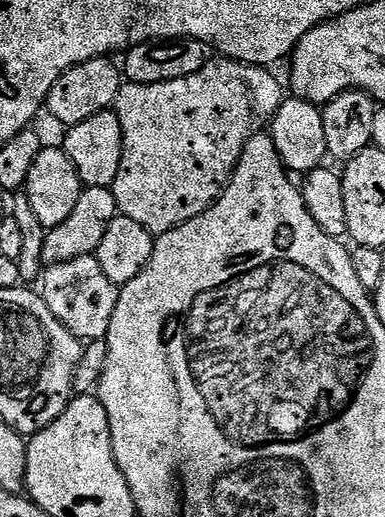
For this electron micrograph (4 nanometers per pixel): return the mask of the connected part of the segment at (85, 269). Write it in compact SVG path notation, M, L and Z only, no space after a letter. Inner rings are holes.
M91 254L49 264L43 270L41 285L43 290L41 289L40 295L45 299L46 306L56 315L56 319L64 323L66 329L73 331L75 337L88 341L105 338L112 312L116 309L116 303L119 302L121 290L118 285L108 279L108 275L104 274L97 256Z

